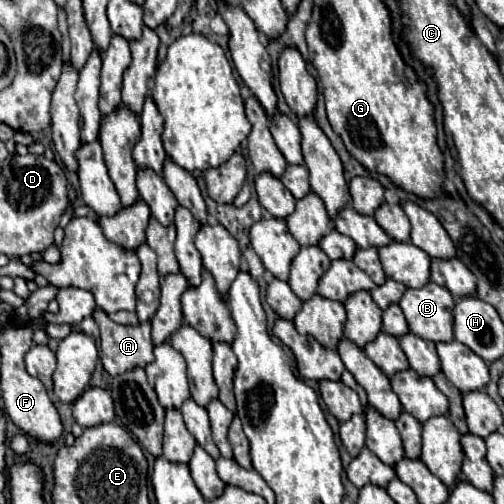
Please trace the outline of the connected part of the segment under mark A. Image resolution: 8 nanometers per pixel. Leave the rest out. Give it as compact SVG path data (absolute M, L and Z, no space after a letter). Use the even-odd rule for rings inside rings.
M99 308L93 312L93 318L101 330L101 362L111 376L119 376L131 368L145 368L155 360L149 322L121 326Z

